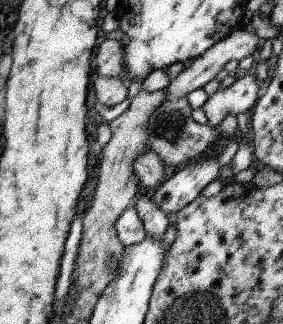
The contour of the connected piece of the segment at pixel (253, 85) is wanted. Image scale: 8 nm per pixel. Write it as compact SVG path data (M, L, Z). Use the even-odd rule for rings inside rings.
M252 74L237 79L230 87L217 90L207 97L203 109L210 126L218 128L222 120L232 113L249 114L258 98L260 81Z

